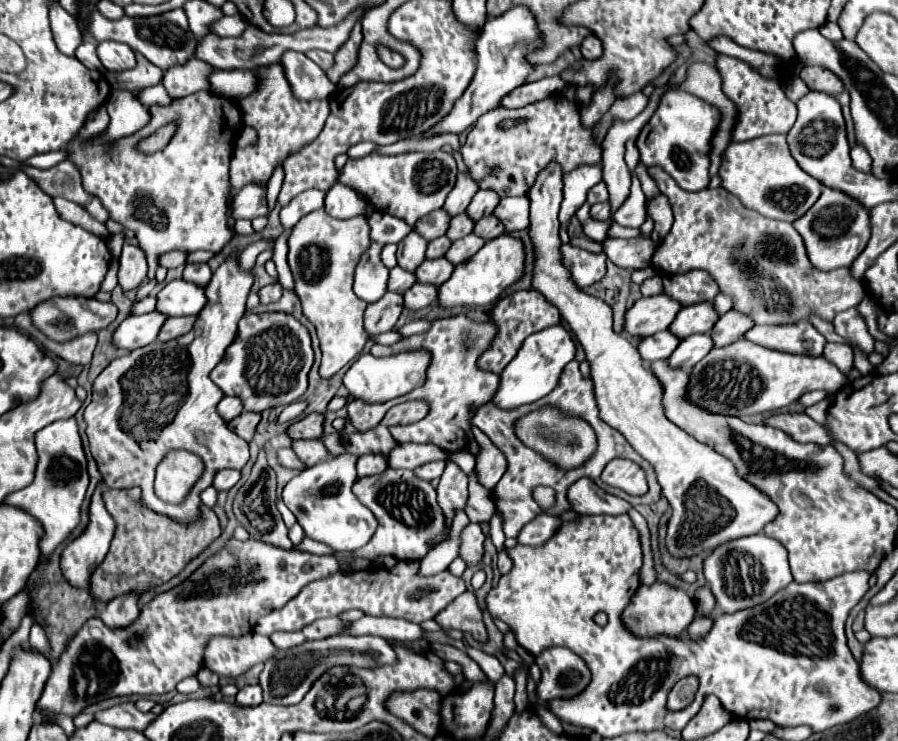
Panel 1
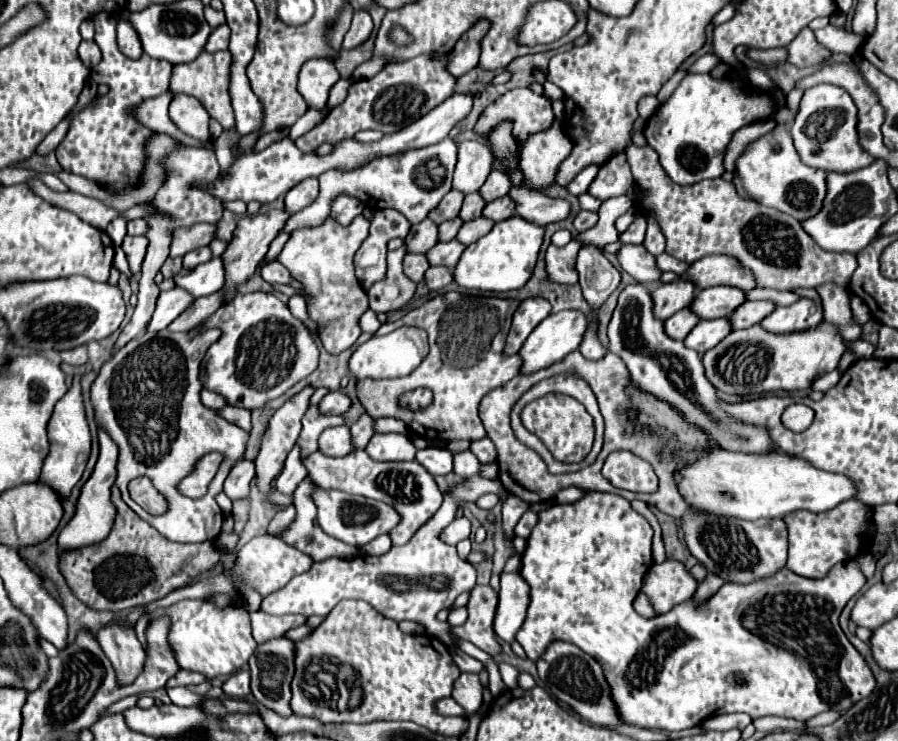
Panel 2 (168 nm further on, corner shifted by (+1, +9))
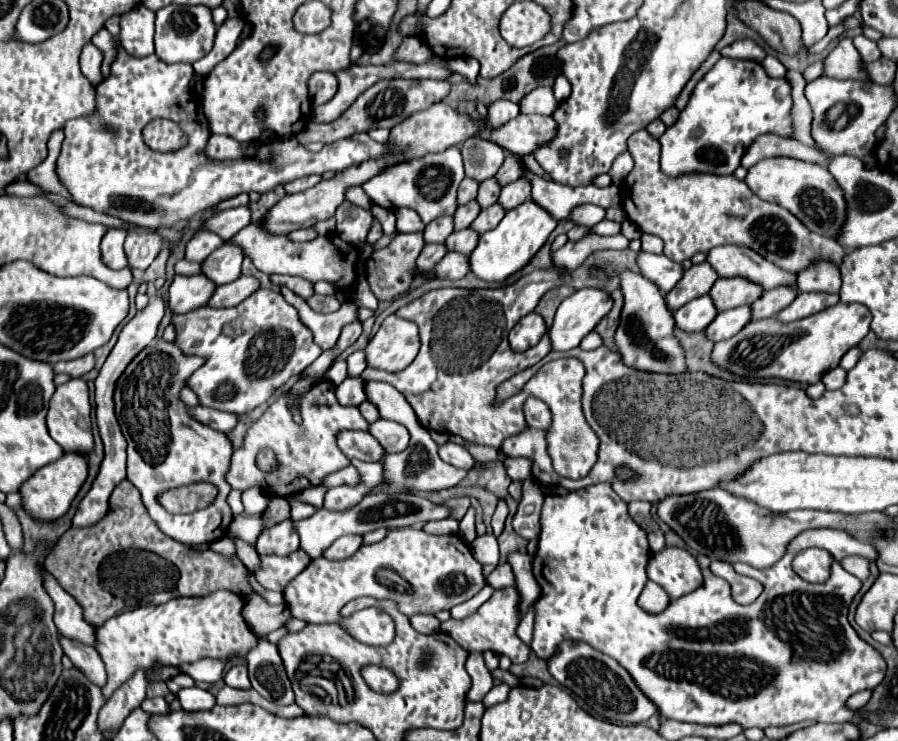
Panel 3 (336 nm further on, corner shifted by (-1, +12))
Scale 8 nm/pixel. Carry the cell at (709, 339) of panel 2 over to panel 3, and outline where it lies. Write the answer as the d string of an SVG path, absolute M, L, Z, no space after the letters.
M739 306L727 312L719 312L715 320L705 328L705 336L711 342L721 342L735 336L751 320L749 306Z

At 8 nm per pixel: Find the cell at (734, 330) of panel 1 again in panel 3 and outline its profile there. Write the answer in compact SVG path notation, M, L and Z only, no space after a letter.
M775 288L761 294L759 300L751 304L751 320L771 318L789 306L797 296L797 288Z

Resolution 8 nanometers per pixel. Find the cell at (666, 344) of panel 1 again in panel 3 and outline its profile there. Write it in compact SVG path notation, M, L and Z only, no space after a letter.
M709 296L695 298L673 312L675 324L683 332L703 332L713 322L715 316L717 316L717 310Z

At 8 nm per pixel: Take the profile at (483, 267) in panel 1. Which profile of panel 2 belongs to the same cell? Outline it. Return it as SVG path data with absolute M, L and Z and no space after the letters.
M513 215L501 223L497 223L485 237L475 241L465 249L461 255L461 261L457 263L453 275L455 283L467 289L479 289L479 291L511 291L521 289L535 267L539 249L543 245L543 233L545 227L529 223L527 219L521 219L519 215Z

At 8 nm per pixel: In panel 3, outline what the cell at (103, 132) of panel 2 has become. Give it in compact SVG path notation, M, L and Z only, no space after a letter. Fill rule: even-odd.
M119 44L117 56L111 62L109 78L105 78L101 84L97 84L97 102L95 110L89 116L73 118L65 124L65 140L61 146L61 154L57 158L57 174L63 186L71 192L73 200L79 206L87 206L111 216L117 216L121 220L139 224L143 228L159 228L159 226L175 226L181 220L191 220L199 216L203 210L215 206L221 200L233 198L241 192L269 192L277 186L283 186L295 178L311 176L311 174L323 174L323 172L341 172L351 166L357 166L367 160L377 160L381 156L387 156L391 148L387 148L387 142L375 142L367 134L355 134L343 140L337 140L335 144L327 144L321 152L313 154L307 148L303 148L295 136L275 138L271 140L269 148L273 154L273 160L255 160L255 158L235 158L235 160L209 160L203 156L203 148L209 138L209 124L203 118L201 100L197 94L187 90L187 82L193 74L191 64L167 64L159 60L155 54L147 58L135 58L123 50ZM155 118L167 118L179 124L179 128L189 136L189 144L179 148L177 152L155 152L143 142L143 128L155 120Z

